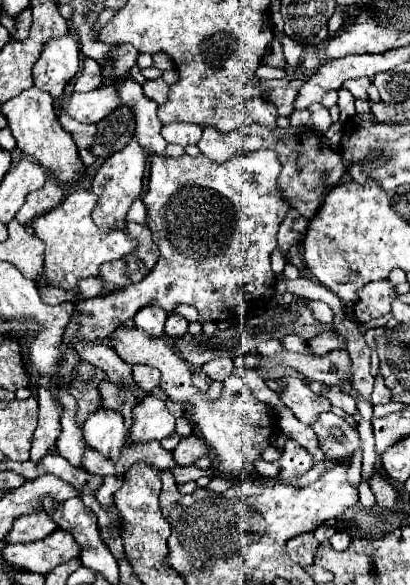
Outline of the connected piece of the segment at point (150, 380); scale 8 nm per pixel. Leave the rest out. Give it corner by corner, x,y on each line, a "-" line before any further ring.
133,366
133,378
139,388
151,392
155,386
159,386
159,370
151,366

